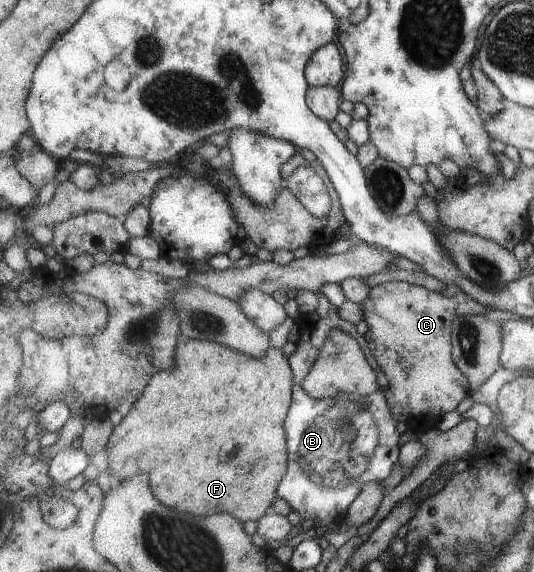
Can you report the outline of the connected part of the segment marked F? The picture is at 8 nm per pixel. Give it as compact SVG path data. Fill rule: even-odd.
M186 338L180 339L176 357L176 369L156 373L142 399L114 427L106 446L111 471L120 481L142 471L150 473L154 495L174 509L204 517L228 511L242 523L259 521L277 501L279 486L289 469L285 422L294 392L289 359L273 346L265 357L251 357L214 341Z

